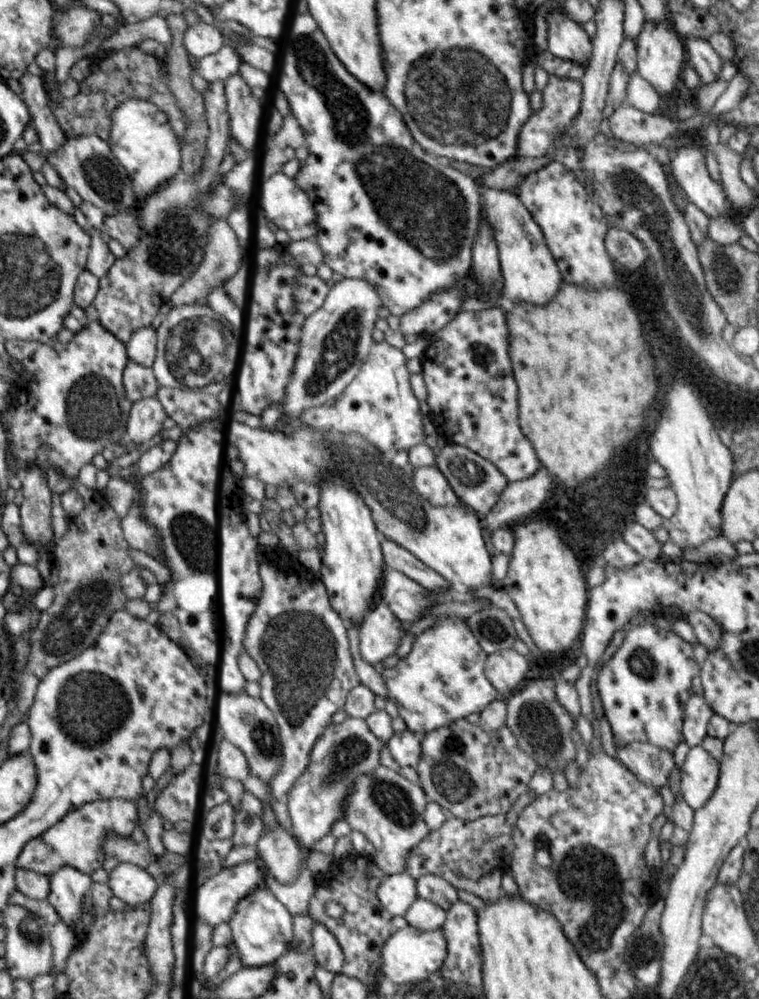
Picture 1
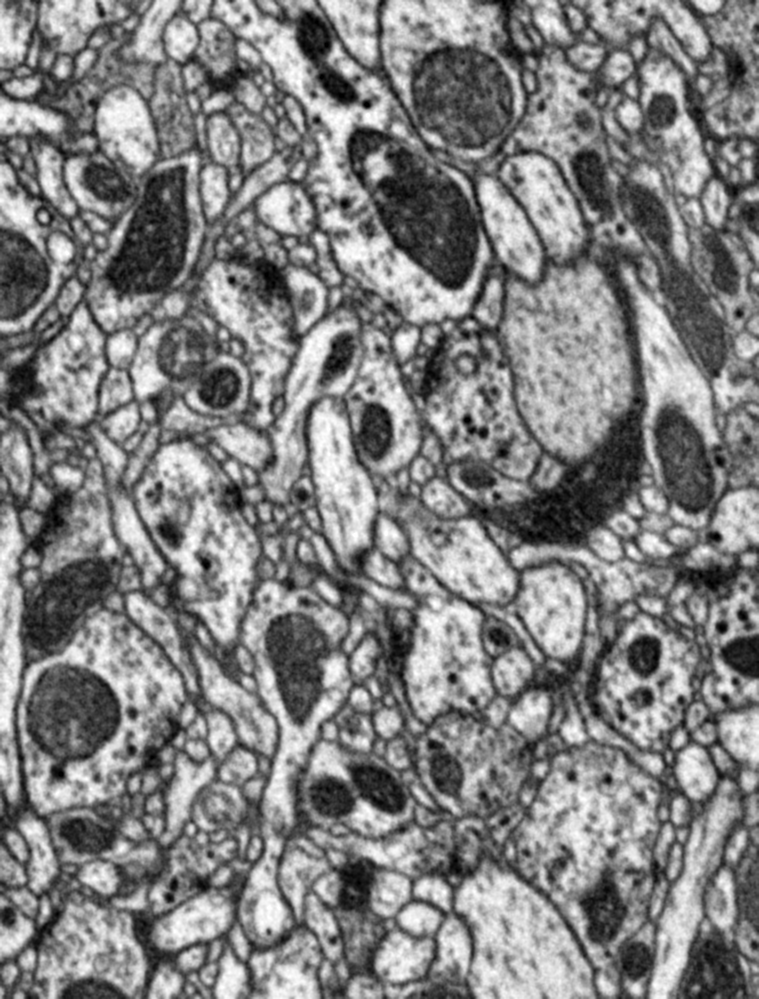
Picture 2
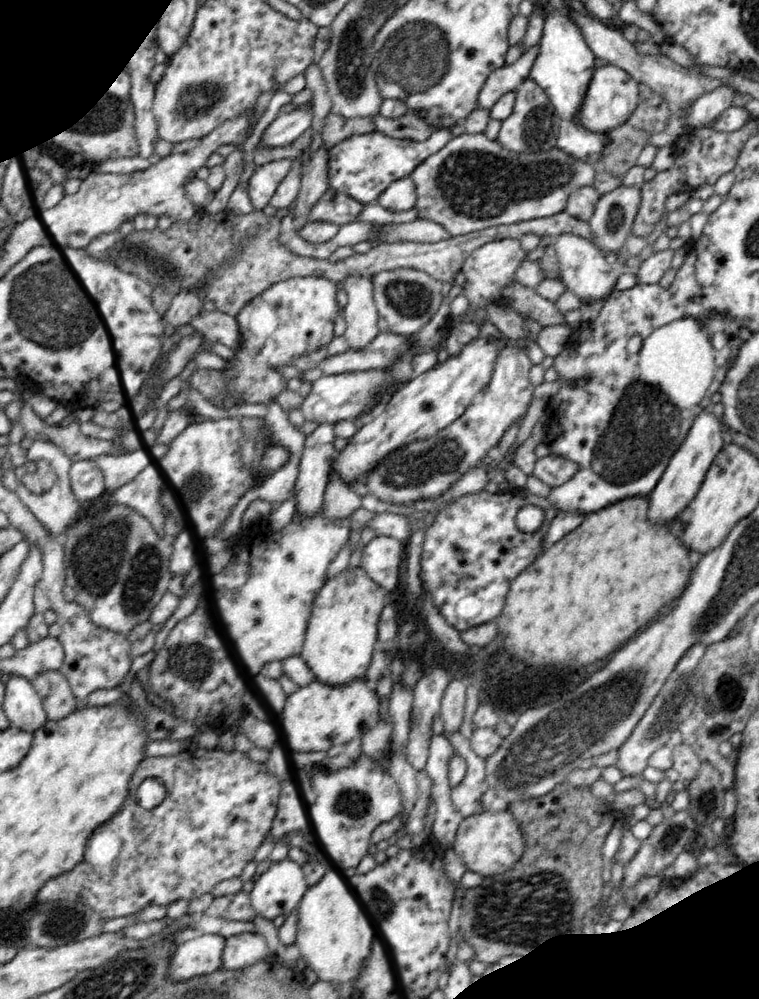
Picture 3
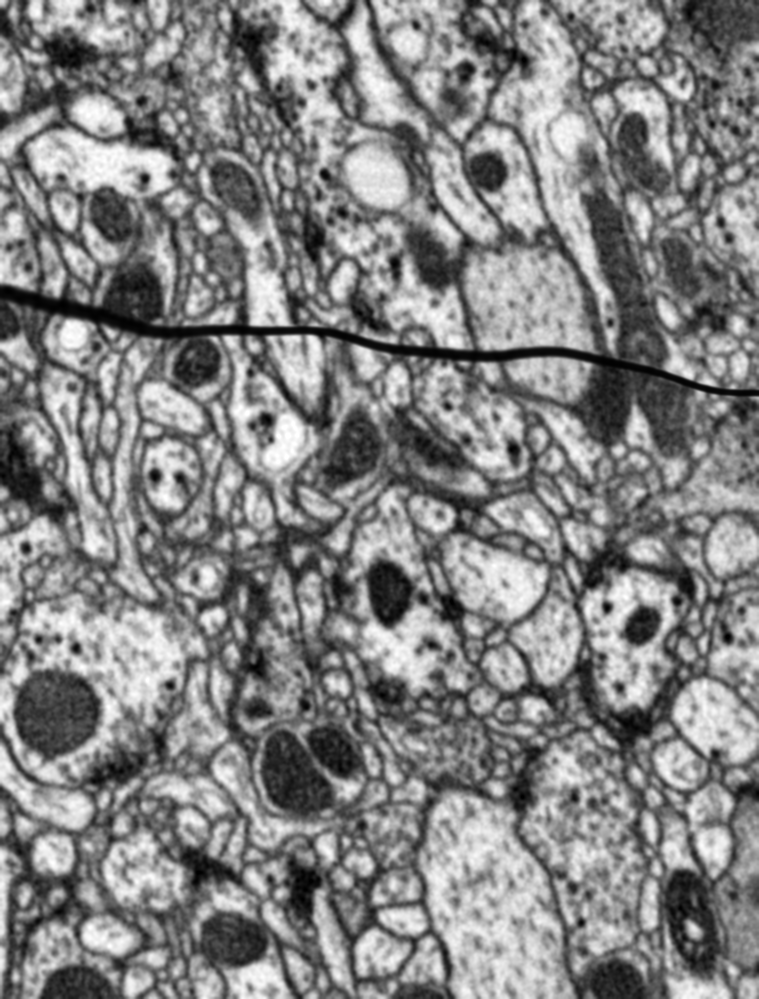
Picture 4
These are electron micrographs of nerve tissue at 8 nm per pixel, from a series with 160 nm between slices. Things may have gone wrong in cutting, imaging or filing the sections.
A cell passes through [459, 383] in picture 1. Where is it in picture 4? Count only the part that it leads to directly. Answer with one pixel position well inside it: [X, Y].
[489, 429]

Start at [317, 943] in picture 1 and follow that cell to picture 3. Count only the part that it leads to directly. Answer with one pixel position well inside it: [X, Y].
[7, 567]

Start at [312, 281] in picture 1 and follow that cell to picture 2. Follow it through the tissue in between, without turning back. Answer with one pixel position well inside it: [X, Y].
[310, 296]

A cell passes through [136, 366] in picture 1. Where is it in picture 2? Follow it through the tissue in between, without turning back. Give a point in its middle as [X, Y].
[117, 391]

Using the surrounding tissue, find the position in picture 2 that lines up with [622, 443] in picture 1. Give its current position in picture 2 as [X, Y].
[626, 443]

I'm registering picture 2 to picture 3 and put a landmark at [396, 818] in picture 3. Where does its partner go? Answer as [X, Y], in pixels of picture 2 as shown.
[674, 606]

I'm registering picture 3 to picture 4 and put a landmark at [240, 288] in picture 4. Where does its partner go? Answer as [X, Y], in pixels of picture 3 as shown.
[517, 281]

